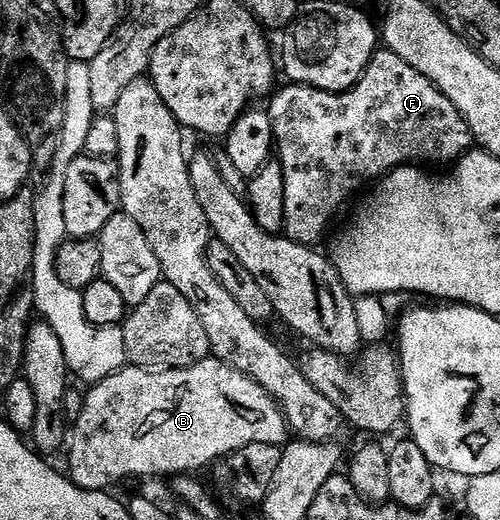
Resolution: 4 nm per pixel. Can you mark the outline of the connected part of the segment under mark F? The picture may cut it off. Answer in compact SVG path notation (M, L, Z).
M384 48L375 51L361 79L341 94L304 84L286 87L286 90L276 91L267 109L269 119L273 121L275 154L285 176L283 234L295 244L320 247L333 217L348 204L349 197L359 193L369 181L384 178L397 166L429 164L425 162L453 164L475 146L471 128L467 120L463 120L459 108L455 108L455 104L451 104L451 100L447 100L447 96L423 76L423 72L411 68L407 60Z

